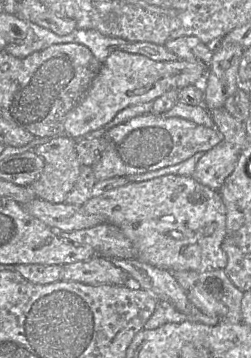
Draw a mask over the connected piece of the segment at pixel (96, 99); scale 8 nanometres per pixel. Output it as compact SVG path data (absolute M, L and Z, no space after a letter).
M113 51L102 63L99 73L64 121L66 135L82 138L85 134L102 128L124 108L155 100L170 89L187 85L202 85L209 67L187 60L155 61L140 54Z

